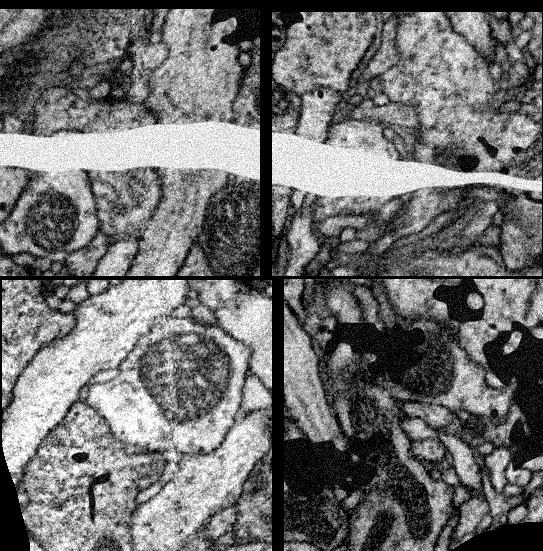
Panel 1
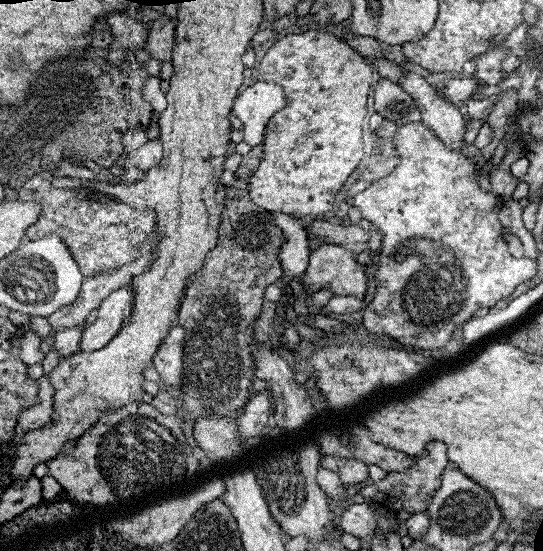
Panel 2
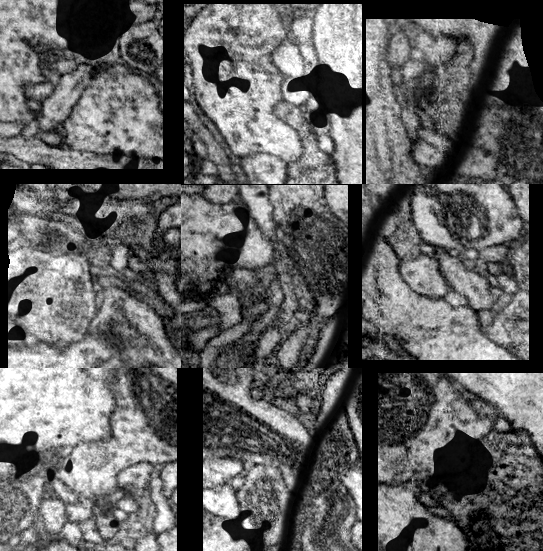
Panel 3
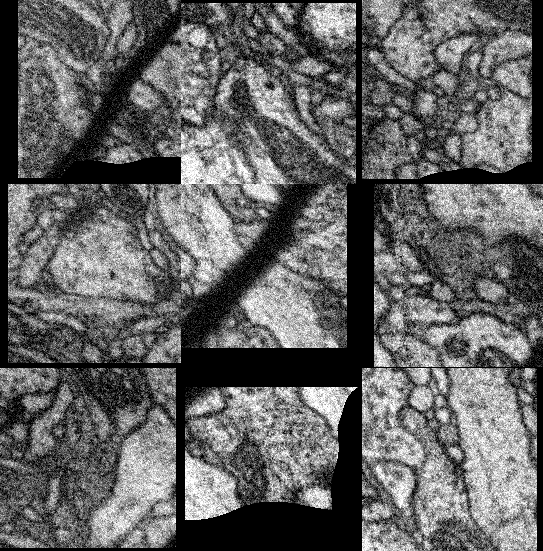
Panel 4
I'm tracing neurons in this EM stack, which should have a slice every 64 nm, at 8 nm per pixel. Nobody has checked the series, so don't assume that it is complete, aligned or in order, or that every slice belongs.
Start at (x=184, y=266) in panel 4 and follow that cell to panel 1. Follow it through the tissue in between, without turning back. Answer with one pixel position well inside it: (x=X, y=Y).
(x=247, y=315)

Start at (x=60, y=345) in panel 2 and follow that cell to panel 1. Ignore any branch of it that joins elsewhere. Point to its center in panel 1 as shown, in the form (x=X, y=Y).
(x=96, y=284)

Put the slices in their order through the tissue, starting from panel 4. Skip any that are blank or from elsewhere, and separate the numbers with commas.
4, 3, 1, 2

